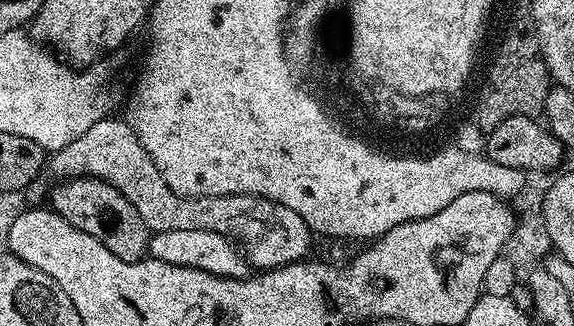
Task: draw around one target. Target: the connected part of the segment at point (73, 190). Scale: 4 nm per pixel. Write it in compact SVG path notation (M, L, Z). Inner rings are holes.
M73 177L60 180L56 185L59 186L51 193L50 208L61 214L70 225L77 227L77 231L93 235L93 239L109 247L117 259L141 261L148 256L153 234L147 228L145 219L137 215L137 207L133 207L133 203L129 203L129 199L125 199L117 187L99 177Z

